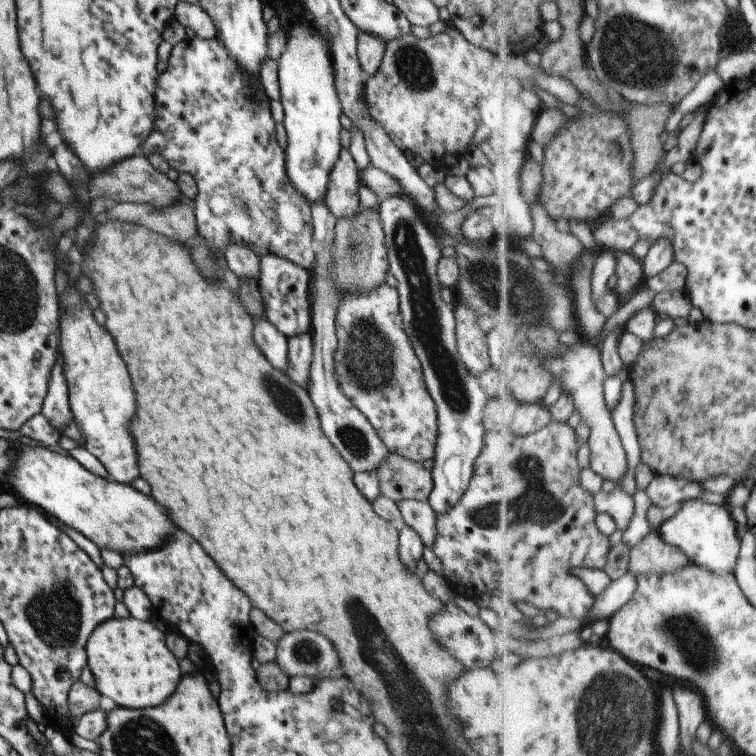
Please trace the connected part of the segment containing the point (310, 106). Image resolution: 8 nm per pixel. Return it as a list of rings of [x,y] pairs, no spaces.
[[[309,15],[308,26],[298,24],[289,30],[286,50],[282,53],[279,66],[280,102],[284,110],[284,128],[288,146],[286,146],[286,174],[290,184],[298,194],[302,194],[310,205],[322,202],[328,192],[330,172],[334,170],[340,150],[343,149],[340,130],[340,116],[344,114],[338,92],[334,62],[328,48],[328,42],[320,36],[318,28]]]

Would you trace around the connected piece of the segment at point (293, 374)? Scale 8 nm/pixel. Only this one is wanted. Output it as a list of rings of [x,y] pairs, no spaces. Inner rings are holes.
[[[312,331],[287,339],[288,366],[286,374],[294,384],[307,390],[310,382],[310,366],[313,360]]]

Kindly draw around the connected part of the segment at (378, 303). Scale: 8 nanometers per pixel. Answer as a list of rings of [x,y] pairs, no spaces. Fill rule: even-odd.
[[[388,283],[376,286],[368,292],[348,292],[337,308],[335,332],[337,347],[334,352],[336,364],[336,380],[342,392],[350,398],[350,402],[374,427],[378,438],[384,441],[389,452],[400,454],[414,462],[424,462],[434,458],[436,438],[438,438],[438,416],[432,396],[428,392],[422,365],[416,352],[406,336],[404,321],[399,311],[397,288]]]

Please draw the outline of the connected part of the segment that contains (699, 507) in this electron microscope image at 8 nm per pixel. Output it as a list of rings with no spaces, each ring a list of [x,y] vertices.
[[[688,499],[681,504],[676,515],[664,523],[660,534],[668,544],[684,550],[697,565],[715,573],[736,573],[743,541],[738,536],[738,522],[733,518],[729,505],[710,504],[703,499]]]

